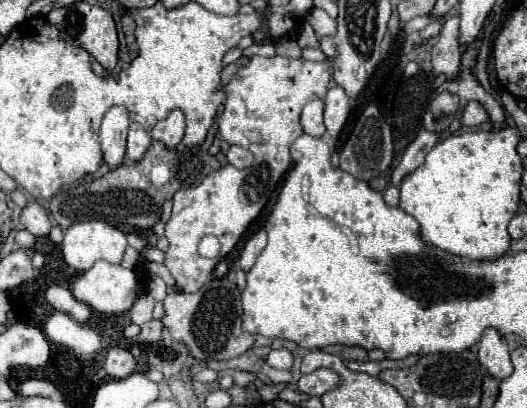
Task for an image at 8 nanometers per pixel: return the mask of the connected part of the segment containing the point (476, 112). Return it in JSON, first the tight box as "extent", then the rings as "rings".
{"extent":[461,101,487,127],"rings":[[[469,101],[465,111],[463,111],[463,117],[461,117],[461,123],[465,127],[479,127],[481,123],[487,121],[487,111],[477,103],[477,101]]]}

